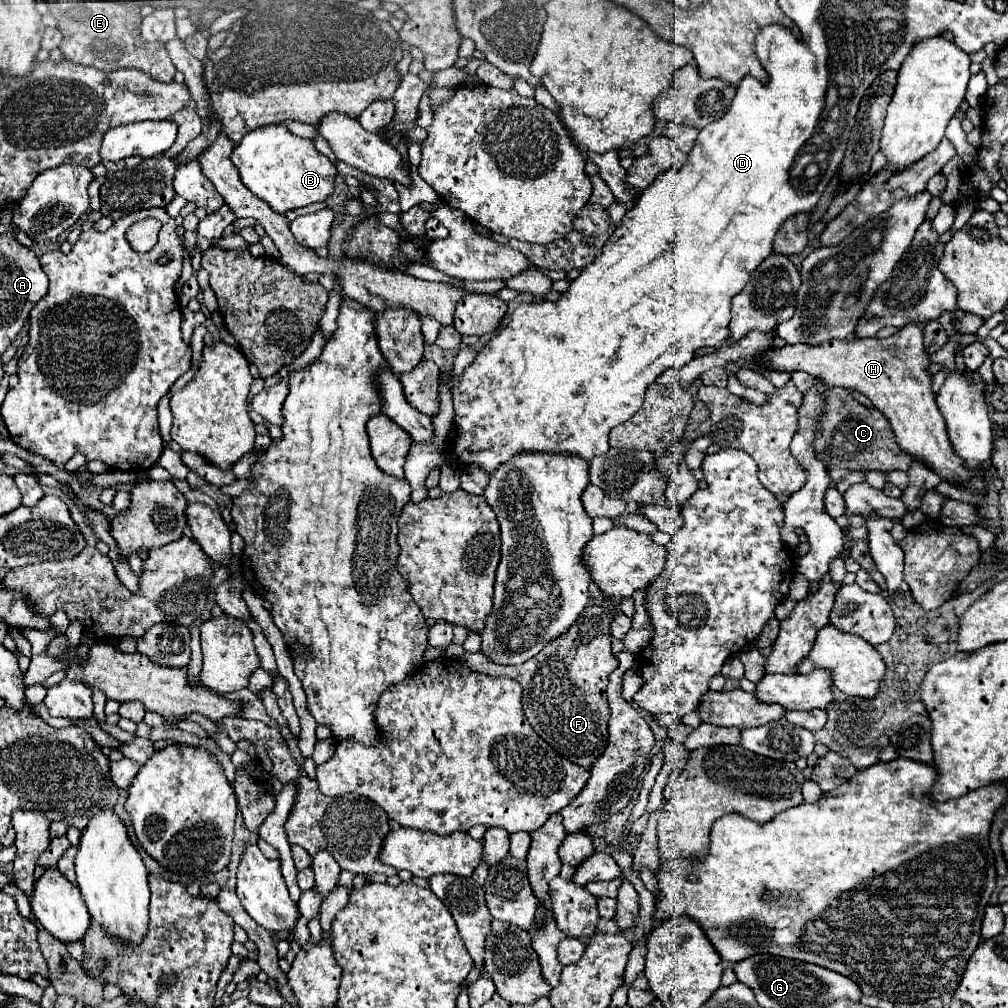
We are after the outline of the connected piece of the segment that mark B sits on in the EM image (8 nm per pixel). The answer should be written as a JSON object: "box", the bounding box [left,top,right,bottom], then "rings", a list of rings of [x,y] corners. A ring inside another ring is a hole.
{"box":[230,124,336,214],"rings":[[[280,124],[248,132],[242,142],[236,144],[230,160],[238,168],[244,186],[260,200],[268,202],[278,214],[324,202],[334,192],[336,164],[316,152],[312,140],[294,136]]]}

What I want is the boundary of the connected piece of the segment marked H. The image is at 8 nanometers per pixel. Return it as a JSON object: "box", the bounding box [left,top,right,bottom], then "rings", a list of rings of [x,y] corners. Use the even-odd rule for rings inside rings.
{"box":[766,324,972,484],"rings":[[[906,324],[892,338],[864,338],[856,340],[830,340],[818,346],[806,344],[786,344],[784,348],[772,348],[766,354],[766,366],[774,370],[804,370],[814,378],[826,382],[826,386],[854,388],[866,394],[872,404],[890,420],[896,440],[902,450],[914,458],[926,462],[934,468],[940,478],[956,484],[968,480],[972,474],[966,472],[962,460],[950,448],[946,434],[946,422],[934,402],[936,394],[932,392],[932,374],[930,374],[930,354],[924,346],[924,326]]]}

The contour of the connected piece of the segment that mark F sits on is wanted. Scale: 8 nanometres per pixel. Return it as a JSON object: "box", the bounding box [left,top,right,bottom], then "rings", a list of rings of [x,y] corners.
{"box":[462,606,618,768],"rings":[[[586,606],[580,618],[570,626],[562,638],[546,644],[540,654],[518,666],[500,666],[484,658],[482,652],[462,656],[470,670],[490,676],[506,676],[524,686],[522,708],[530,726],[546,740],[558,754],[570,762],[590,768],[602,754],[608,740],[610,708],[606,700],[606,686],[610,674],[618,668],[618,660],[610,646],[610,612],[600,606]]]}

